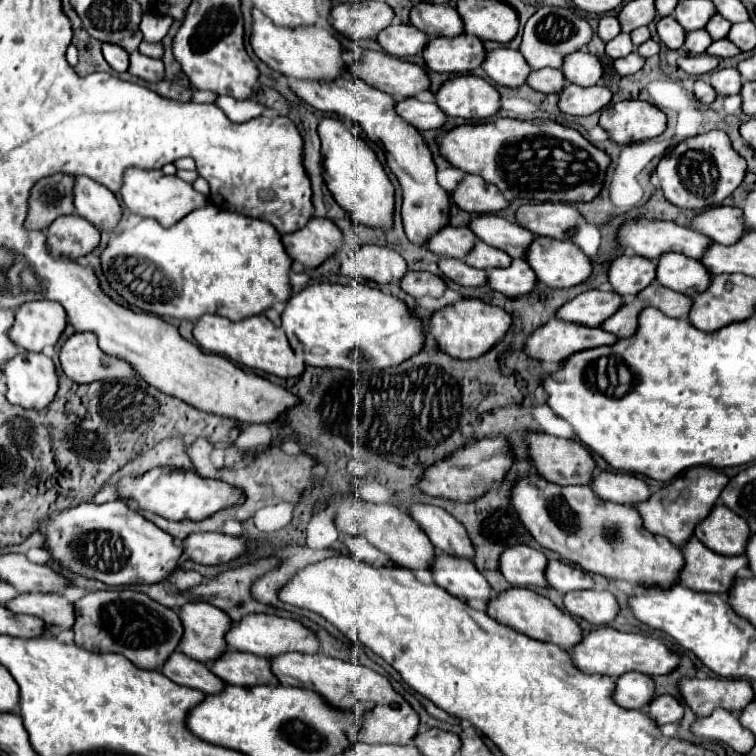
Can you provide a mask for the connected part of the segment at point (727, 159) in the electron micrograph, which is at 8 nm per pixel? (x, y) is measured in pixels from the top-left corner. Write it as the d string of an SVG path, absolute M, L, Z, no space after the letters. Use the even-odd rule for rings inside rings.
M712 130L680 142L656 166L664 196L678 208L704 210L722 204L744 180L746 160L732 148L724 132Z

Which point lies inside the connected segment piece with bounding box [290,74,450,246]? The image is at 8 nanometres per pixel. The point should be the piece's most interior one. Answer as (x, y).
(426, 204)

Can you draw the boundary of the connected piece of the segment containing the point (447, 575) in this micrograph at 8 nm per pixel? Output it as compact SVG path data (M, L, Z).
M438 550L438 558L434 560L430 574L438 586L446 588L452 596L462 598L464 602L474 598L482 604L488 604L492 598L490 584L470 560L448 556Z

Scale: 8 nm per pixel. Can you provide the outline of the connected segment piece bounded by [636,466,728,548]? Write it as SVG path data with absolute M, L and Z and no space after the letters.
M708 466L692 468L684 476L674 480L670 486L662 488L660 492L654 492L650 496L650 500L646 500L642 504L636 504L636 510L642 514L646 530L668 538L674 546L682 548L692 538L694 528L718 504L720 492L726 488L726 484L728 484L728 476L718 472L718 470L714 470L714 468L708 468Z

